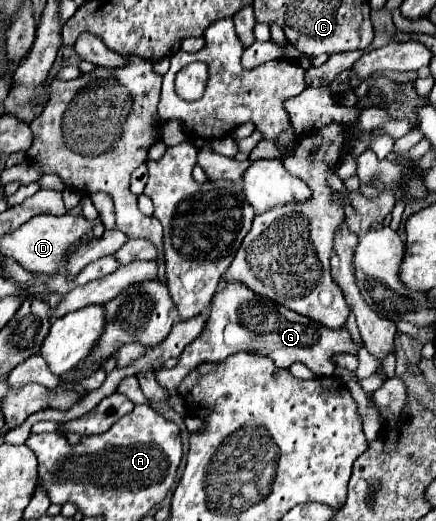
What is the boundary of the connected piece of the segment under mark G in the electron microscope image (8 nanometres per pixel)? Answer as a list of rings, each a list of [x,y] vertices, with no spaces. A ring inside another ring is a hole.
[[[229,283],[221,291],[217,291],[217,295],[213,297],[213,307],[211,307],[211,315],[209,315],[205,331],[191,345],[187,345],[183,349],[183,353],[179,357],[179,363],[173,369],[163,369],[163,367],[155,369],[155,377],[157,377],[157,383],[163,385],[169,391],[171,397],[179,397],[177,389],[179,389],[181,381],[197,365],[201,365],[205,361],[215,361],[215,363],[223,361],[231,353],[237,353],[237,351],[255,351],[255,353],[267,355],[277,363],[277,367],[285,367],[285,369],[289,365],[301,361],[315,375],[331,377],[333,369],[335,369],[333,357],[339,355],[339,353],[357,353],[361,347],[363,347],[363,343],[355,343],[345,327],[341,327],[341,329],[323,327],[321,323],[317,323],[317,321],[313,321],[309,317],[293,313],[287,307],[281,307],[281,305],[277,305],[277,303],[273,303],[269,299],[263,299],[263,297],[255,295],[251,289],[247,289],[241,283]],[[227,323],[241,325],[253,337],[253,341],[233,345],[233,347],[225,345],[223,329],[225,329]]]

